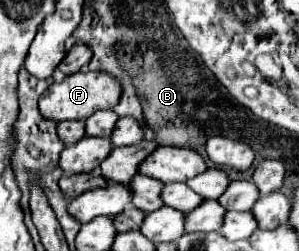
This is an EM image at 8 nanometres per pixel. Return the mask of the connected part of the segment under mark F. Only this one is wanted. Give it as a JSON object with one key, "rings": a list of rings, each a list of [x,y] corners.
{"rings":[[[87,71],[87,73],[73,73],[67,75],[63,81],[53,83],[43,97],[39,99],[39,111],[43,117],[53,121],[65,121],[65,119],[81,119],[85,121],[99,109],[113,109],[121,99],[121,83],[117,77],[105,73],[105,71]]]}

